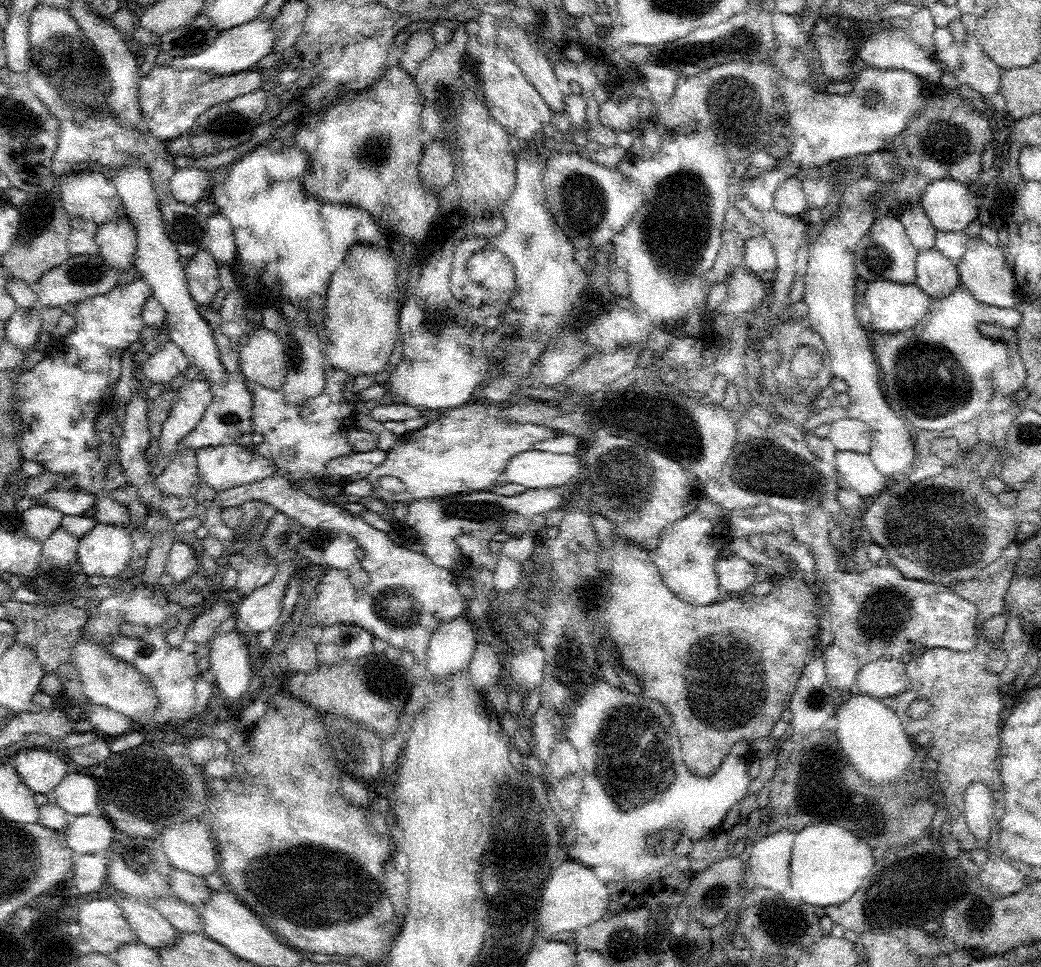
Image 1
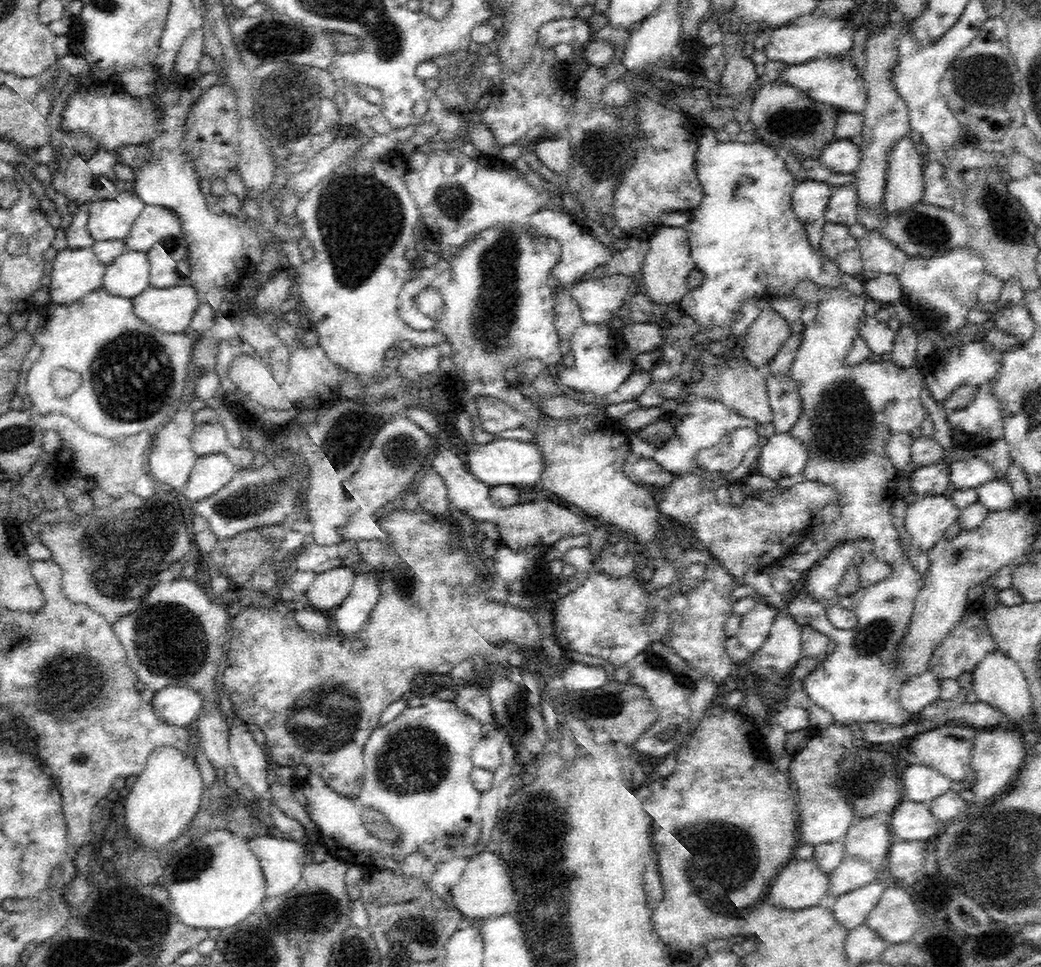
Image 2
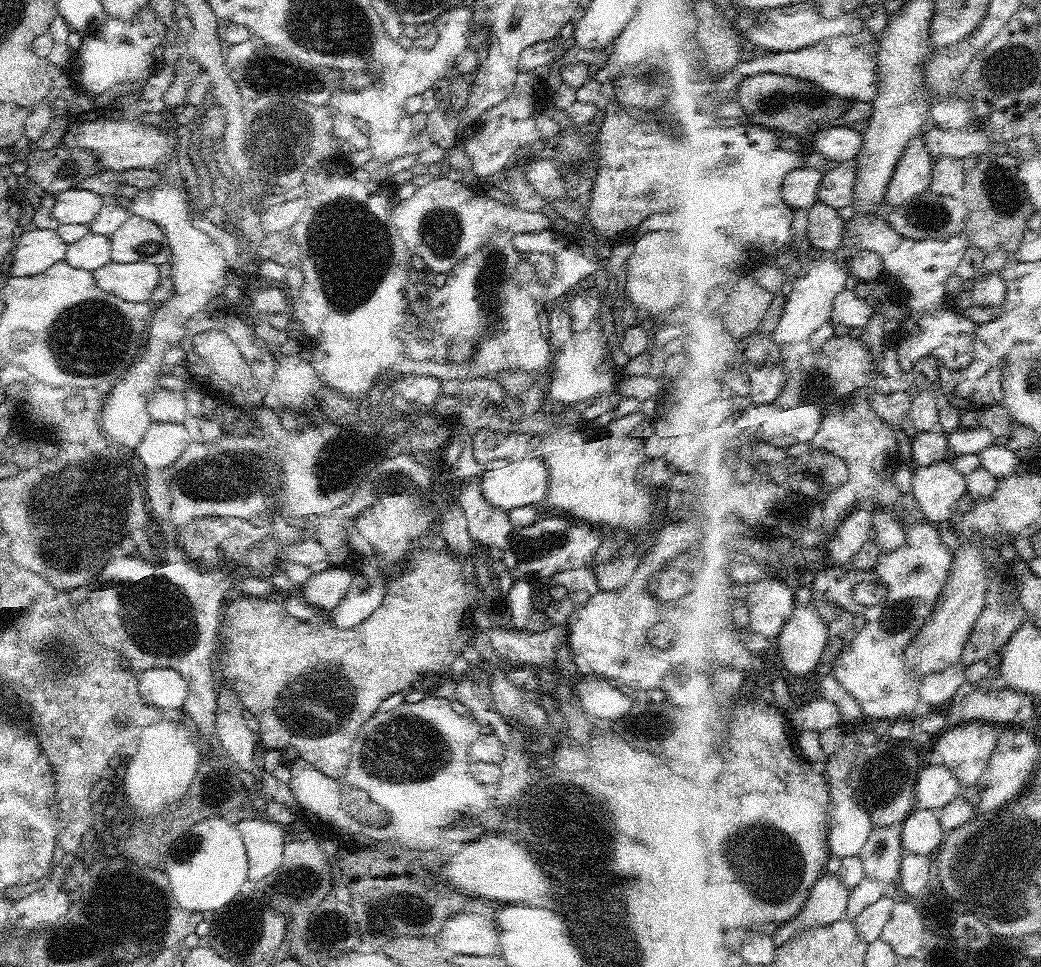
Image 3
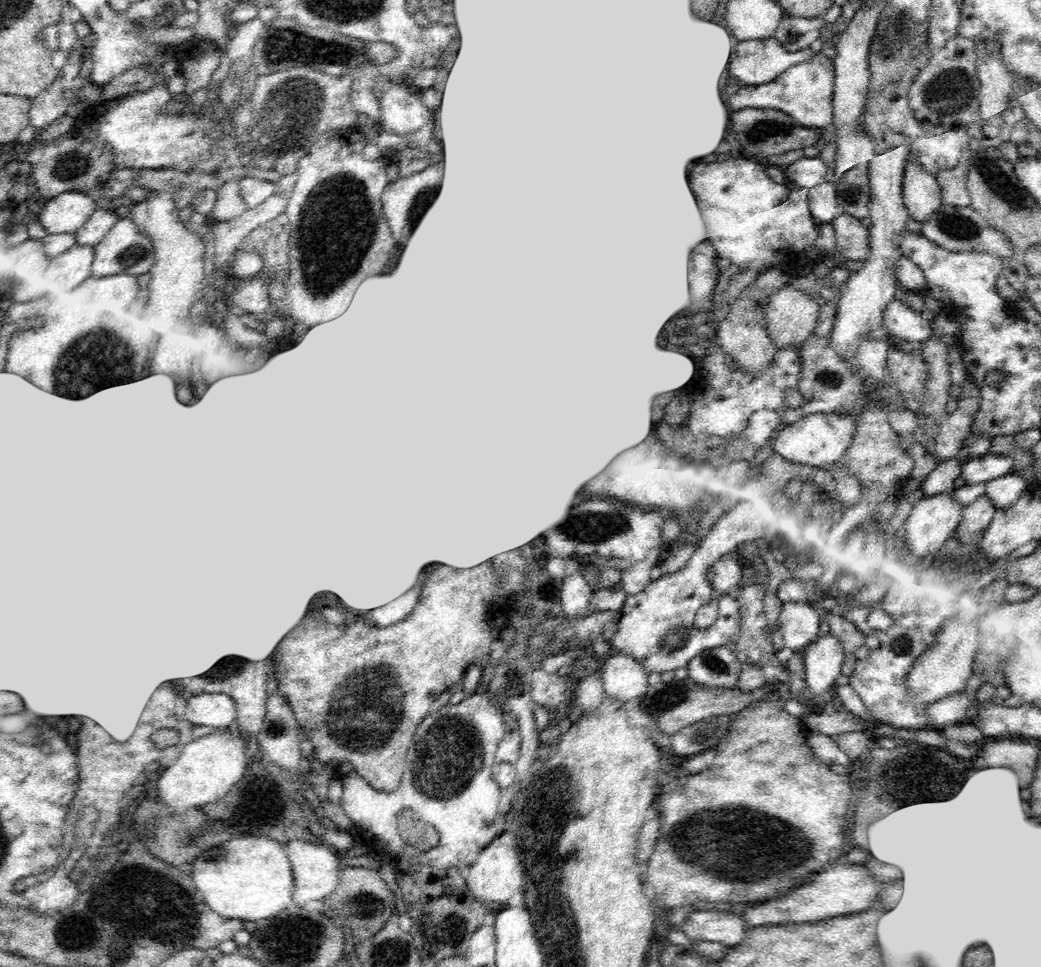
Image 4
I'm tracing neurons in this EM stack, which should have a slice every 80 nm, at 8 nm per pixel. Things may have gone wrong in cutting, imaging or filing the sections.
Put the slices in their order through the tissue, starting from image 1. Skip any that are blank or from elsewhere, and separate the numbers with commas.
1, 4, 3, 2

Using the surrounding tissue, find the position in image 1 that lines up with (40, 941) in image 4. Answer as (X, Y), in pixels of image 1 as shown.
(1011, 928)

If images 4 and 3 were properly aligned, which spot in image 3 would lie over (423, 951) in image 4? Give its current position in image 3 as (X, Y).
(369, 924)

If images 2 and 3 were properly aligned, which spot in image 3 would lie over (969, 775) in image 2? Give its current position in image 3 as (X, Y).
(983, 779)

